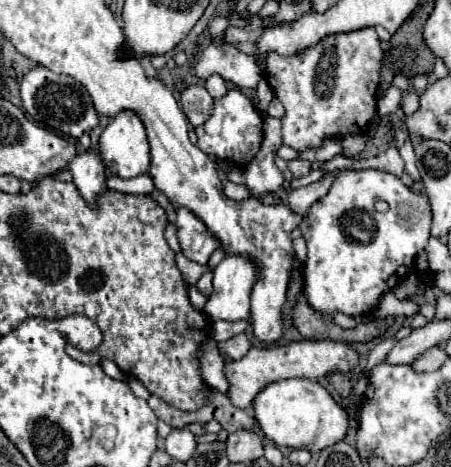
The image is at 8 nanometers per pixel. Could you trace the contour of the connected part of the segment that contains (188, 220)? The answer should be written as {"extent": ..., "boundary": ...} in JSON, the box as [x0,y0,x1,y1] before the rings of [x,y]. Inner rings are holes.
{"extent":[177,207,219,265],"boundary":[[[181,207],[177,211],[177,237],[181,243],[181,251],[189,261],[205,265],[211,253],[219,247],[217,239],[207,231],[201,219],[197,219],[189,209]]]}

